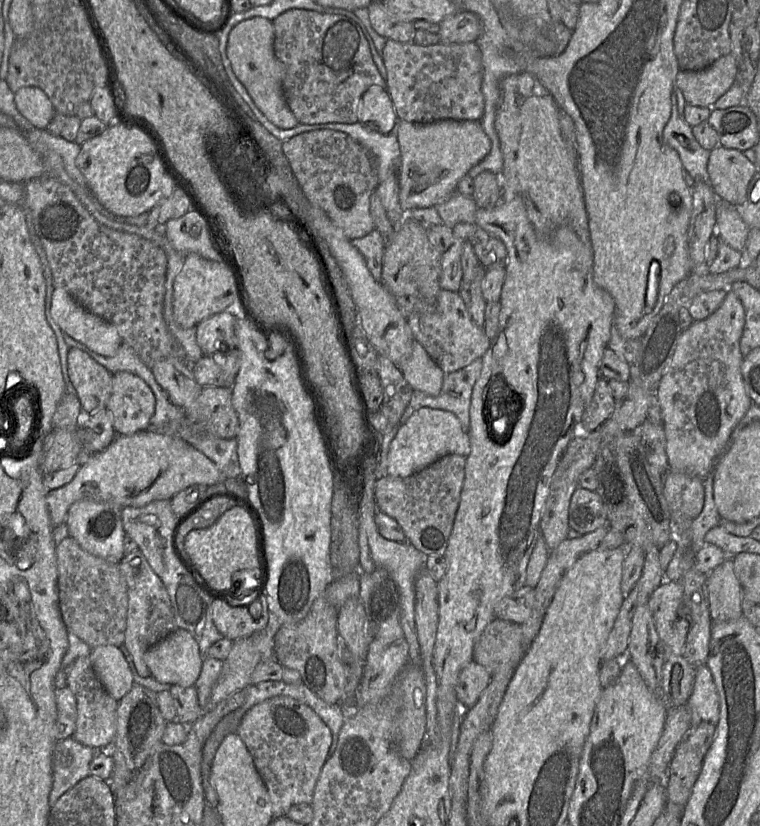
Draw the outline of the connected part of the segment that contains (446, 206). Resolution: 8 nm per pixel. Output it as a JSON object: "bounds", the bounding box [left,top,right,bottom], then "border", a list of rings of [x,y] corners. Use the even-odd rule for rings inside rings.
{"bounds":[434,191,478,228],"border":[[[455,191],[446,201],[434,206],[436,207],[442,223],[453,228],[460,222],[475,222],[475,213],[478,209],[472,196],[464,196]]]}

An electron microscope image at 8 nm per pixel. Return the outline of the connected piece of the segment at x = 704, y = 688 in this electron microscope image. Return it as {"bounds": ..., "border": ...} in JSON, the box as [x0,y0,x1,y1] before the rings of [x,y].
{"bounds":[686,664,719,730],"border":[[[706,664],[695,669],[693,691],[686,705],[691,713],[690,730],[702,722],[717,724],[719,719],[719,696],[712,674]]]}

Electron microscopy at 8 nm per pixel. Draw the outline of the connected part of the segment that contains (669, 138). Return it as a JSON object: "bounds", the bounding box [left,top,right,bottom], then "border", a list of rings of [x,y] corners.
{"bounds":[663,90,711,183],"border":[[[674,90],[671,93],[671,115],[663,129],[663,140],[677,151],[683,169],[695,182],[710,183],[707,163],[711,151],[697,142],[692,127],[680,118]]]}

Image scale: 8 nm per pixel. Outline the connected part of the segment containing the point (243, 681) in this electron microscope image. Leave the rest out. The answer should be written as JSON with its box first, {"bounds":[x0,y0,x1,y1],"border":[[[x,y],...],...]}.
{"bounds":[203,625,275,714],"border":[[[272,625],[251,636],[233,641],[232,649],[223,661],[219,679],[212,688],[210,701],[203,714],[213,710],[221,701],[251,685],[251,676],[262,660],[274,658],[275,627]]]}

